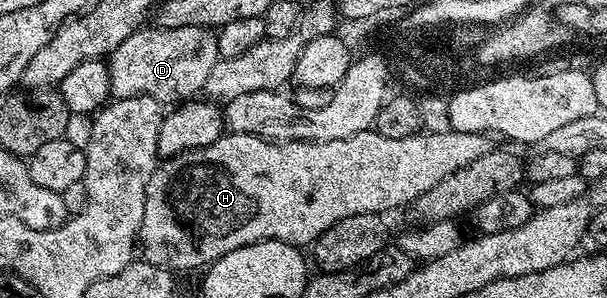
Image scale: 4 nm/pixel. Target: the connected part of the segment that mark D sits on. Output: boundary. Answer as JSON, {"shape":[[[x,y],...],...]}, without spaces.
{"shape":[[[145,25],[126,37],[126,41],[122,41],[122,45],[107,56],[111,98],[150,95],[161,101],[176,98],[180,101],[191,100],[203,92],[206,76],[219,58],[216,31],[211,27],[170,29]]]}

